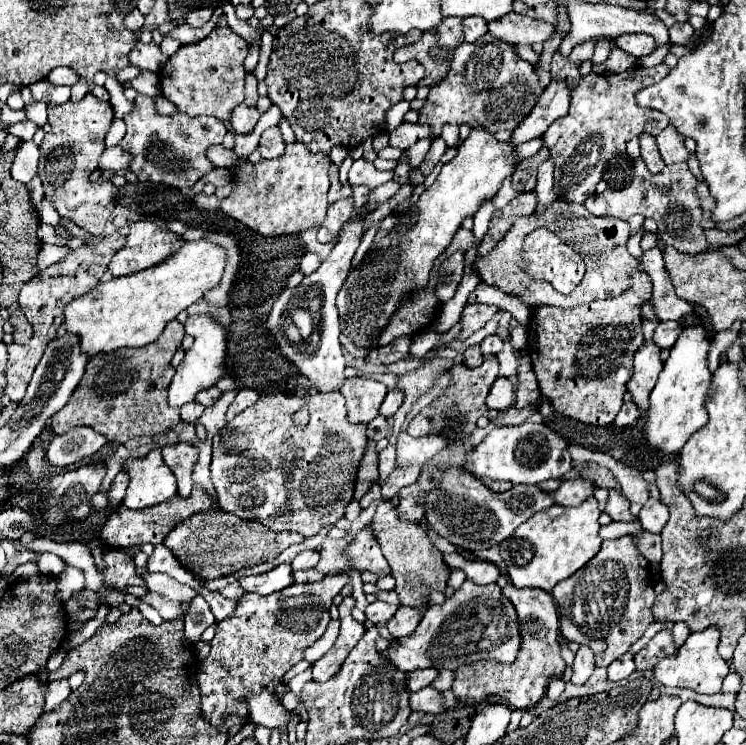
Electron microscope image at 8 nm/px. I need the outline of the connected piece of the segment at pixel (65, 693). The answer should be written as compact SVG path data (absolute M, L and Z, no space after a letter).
M59 679L59 681L51 681L47 685L47 695L45 695L45 711L53 711L59 703L63 703L71 693L71 687L67 683L67 679Z

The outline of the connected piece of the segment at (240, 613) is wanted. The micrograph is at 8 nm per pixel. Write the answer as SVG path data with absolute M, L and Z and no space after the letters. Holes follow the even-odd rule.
M333 573L319 583L291 585L271 595L245 593L239 599L237 611L229 619L217 623L211 651L199 665L197 683L201 689L203 719L219 727L229 715L246 718L249 715L247 697L261 693L273 679L283 679L283 675L303 659L303 651L325 633L331 621L331 599L347 583L347 573ZM241 687L243 693L235 693Z

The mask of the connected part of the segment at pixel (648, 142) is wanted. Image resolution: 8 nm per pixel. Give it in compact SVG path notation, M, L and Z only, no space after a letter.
M639 135L639 139L641 139L641 157L643 157L645 165L649 167L649 171L655 175L661 169L665 169L665 163L663 163L663 159L659 155L655 137L651 137L651 135Z

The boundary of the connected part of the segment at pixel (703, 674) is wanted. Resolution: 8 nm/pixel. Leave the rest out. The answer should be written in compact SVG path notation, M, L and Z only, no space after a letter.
M709 627L705 631L691 633L689 639L679 647L677 657L665 657L665 659L661 659L661 663L657 663L657 667L653 669L655 681L665 687L689 687L697 693L719 693L723 679L729 673L727 661L717 653L719 637L721 637L721 633L717 627Z

